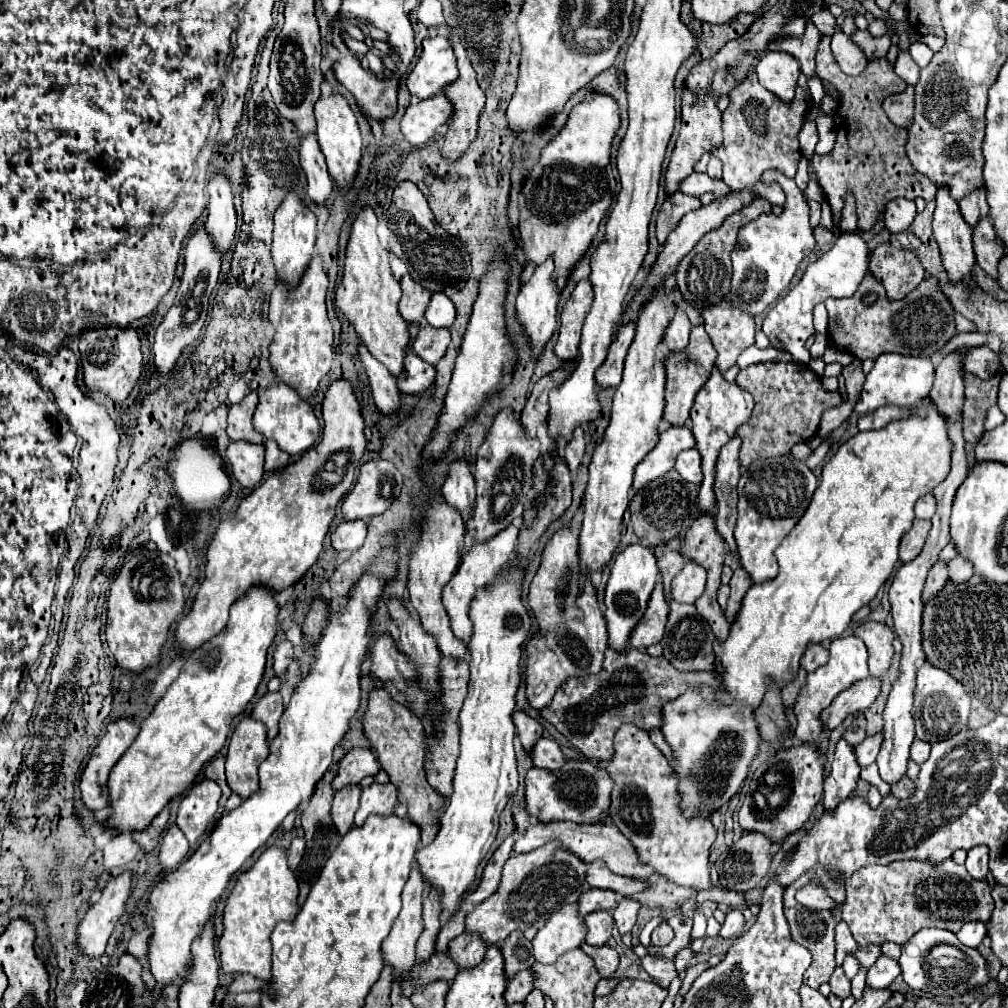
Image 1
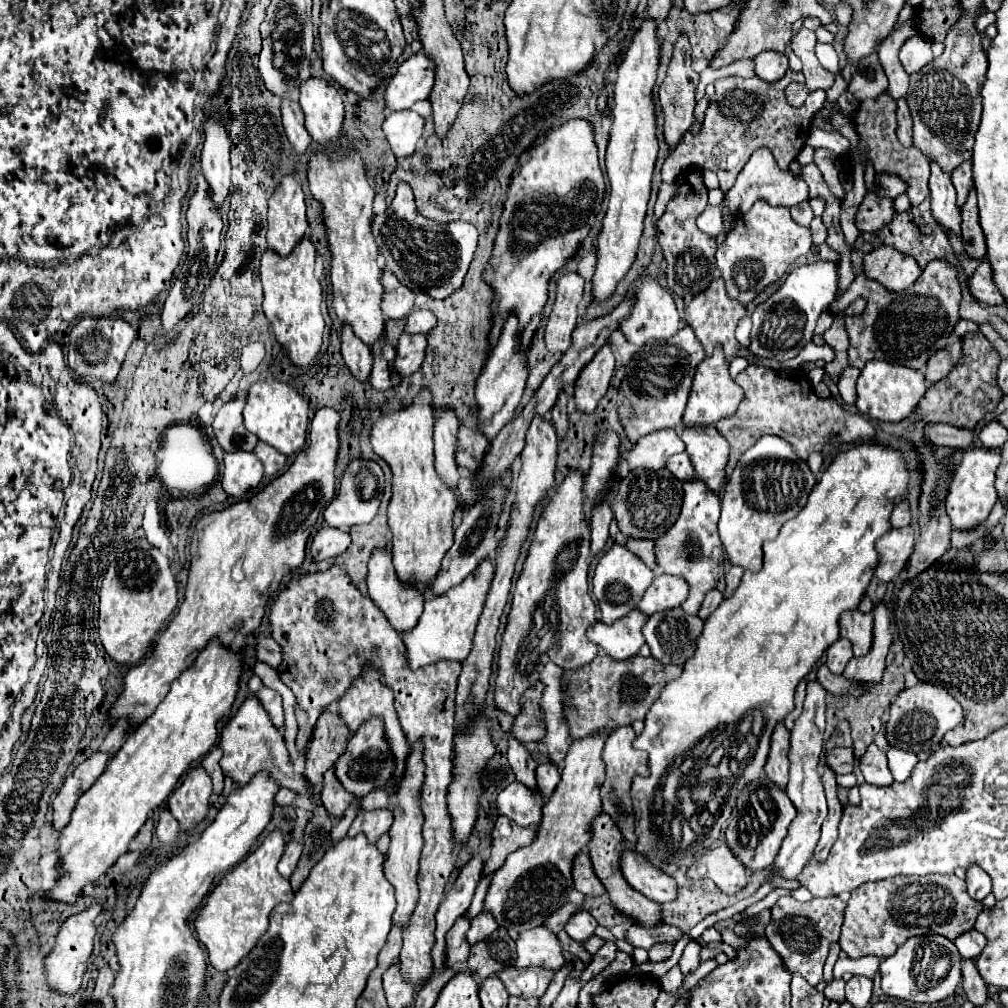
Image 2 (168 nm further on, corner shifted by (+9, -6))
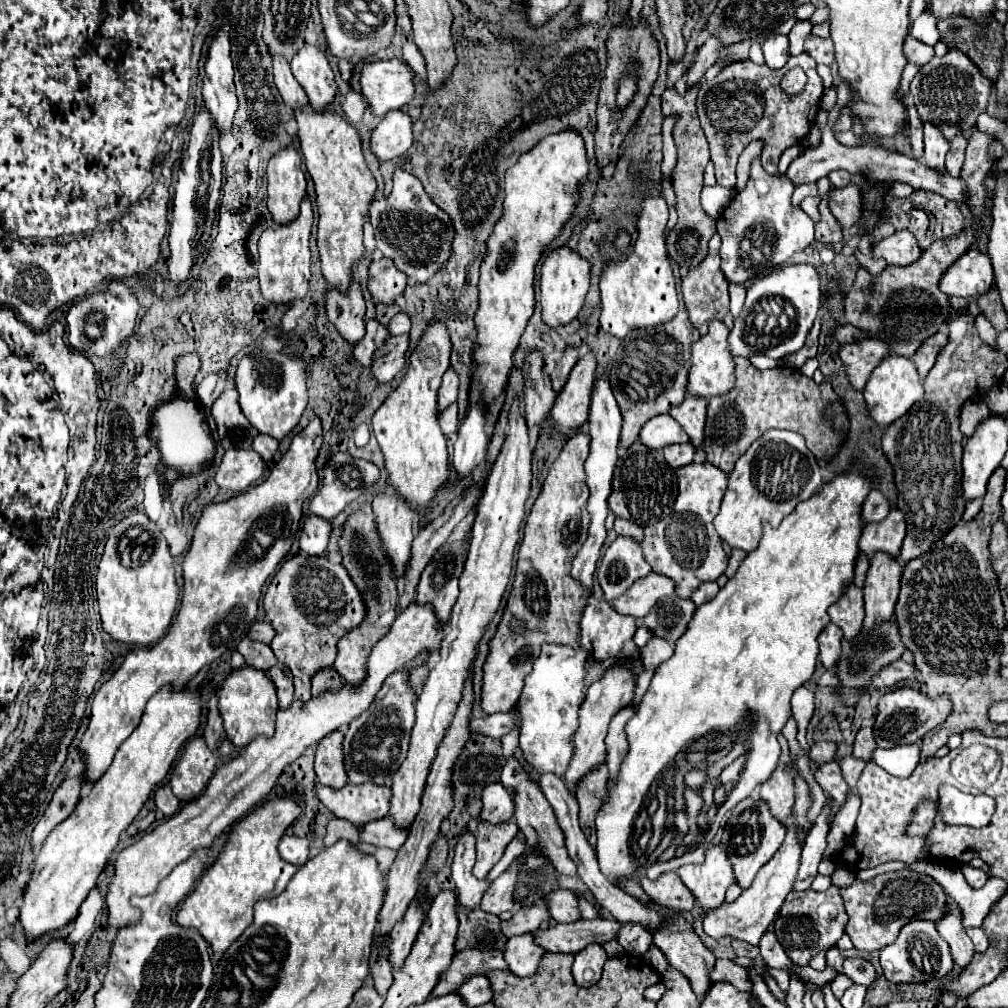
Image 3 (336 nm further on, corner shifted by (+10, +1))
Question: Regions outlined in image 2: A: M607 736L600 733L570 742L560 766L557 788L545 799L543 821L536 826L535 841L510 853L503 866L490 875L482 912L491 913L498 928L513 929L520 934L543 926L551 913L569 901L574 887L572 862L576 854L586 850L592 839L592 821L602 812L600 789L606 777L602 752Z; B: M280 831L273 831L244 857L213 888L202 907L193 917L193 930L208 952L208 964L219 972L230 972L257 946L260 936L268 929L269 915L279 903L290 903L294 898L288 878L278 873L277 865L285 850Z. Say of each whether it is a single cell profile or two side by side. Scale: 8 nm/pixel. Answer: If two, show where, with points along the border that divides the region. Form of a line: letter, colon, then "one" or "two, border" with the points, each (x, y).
A: one
B: one

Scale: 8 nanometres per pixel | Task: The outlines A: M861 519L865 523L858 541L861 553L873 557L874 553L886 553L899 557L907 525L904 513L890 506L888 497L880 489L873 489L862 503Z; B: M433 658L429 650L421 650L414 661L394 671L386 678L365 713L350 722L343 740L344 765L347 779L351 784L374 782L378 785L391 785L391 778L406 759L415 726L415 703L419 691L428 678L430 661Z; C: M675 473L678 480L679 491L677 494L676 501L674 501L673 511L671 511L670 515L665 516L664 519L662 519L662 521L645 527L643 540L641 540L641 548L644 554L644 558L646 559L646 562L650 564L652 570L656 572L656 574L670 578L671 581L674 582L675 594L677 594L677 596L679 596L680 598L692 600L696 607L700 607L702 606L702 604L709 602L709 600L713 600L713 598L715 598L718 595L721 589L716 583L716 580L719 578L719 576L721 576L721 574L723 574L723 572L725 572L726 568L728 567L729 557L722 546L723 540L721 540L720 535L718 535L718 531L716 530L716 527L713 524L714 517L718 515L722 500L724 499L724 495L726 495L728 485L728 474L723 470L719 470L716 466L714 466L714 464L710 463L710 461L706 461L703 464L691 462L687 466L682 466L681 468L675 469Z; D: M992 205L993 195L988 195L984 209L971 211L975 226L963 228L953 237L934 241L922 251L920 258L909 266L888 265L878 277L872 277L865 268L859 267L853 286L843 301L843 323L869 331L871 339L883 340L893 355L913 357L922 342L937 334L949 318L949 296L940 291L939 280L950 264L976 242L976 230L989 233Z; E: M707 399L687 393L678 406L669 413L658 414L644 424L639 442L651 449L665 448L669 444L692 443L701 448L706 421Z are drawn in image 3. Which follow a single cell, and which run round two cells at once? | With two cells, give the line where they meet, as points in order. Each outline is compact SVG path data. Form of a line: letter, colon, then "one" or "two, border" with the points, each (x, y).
A: two, border (890, 506), (885, 518), (865, 523)
B: two, border (429, 664), (420, 665), (410, 673), (409, 682), (418, 691)
C: two, border (715, 581), (703, 582), (689, 598)
D: one
E: two, border (669, 413), (687, 434), (689, 442)

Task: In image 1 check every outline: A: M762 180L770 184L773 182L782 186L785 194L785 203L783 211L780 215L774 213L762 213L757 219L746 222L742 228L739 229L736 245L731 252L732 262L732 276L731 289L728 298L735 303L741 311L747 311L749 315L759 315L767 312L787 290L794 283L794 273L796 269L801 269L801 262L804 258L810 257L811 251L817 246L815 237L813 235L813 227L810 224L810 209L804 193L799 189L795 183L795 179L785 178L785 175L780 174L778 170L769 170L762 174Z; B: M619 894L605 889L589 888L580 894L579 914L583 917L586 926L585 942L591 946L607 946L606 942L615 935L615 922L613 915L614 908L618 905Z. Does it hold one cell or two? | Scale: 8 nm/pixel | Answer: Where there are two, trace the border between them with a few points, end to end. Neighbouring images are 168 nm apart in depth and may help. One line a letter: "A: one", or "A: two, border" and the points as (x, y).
A: one
B: two, border (610, 912), (604, 909), (594, 910), (583, 918)

